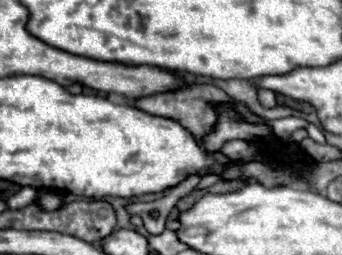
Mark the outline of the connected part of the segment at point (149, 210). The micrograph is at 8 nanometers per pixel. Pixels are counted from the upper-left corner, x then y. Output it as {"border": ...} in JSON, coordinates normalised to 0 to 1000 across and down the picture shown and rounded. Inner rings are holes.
{"border":[[[561,682],[561,690],[550,690],[544,706],[532,706],[515,737],[491,745],[485,769],[468,776],[468,784],[368,800],[368,831],[374,831],[374,839],[404,839],[404,847],[421,863],[421,886],[427,886],[433,918],[462,925],[462,918],[480,910],[485,855],[491,855],[497,824],[509,816],[509,800],[515,800],[538,761],[550,761],[556,745],[567,745],[585,706],[591,706],[585,682]]]}

